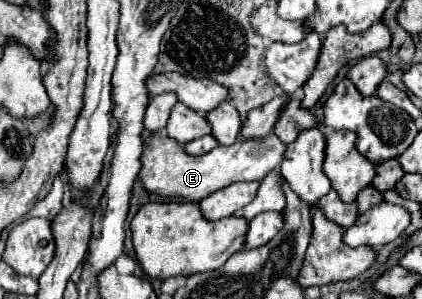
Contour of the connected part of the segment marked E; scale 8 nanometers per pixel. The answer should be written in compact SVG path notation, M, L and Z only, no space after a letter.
M157 133L143 135L143 155L141 155L141 173L139 181L149 193L161 197L181 197L183 201L201 201L207 195L237 183L237 181L261 181L269 171L273 171L283 159L285 143L277 137L263 137L263 141L237 141L229 147L215 147L203 157L191 157L183 153L183 147L171 139Z

